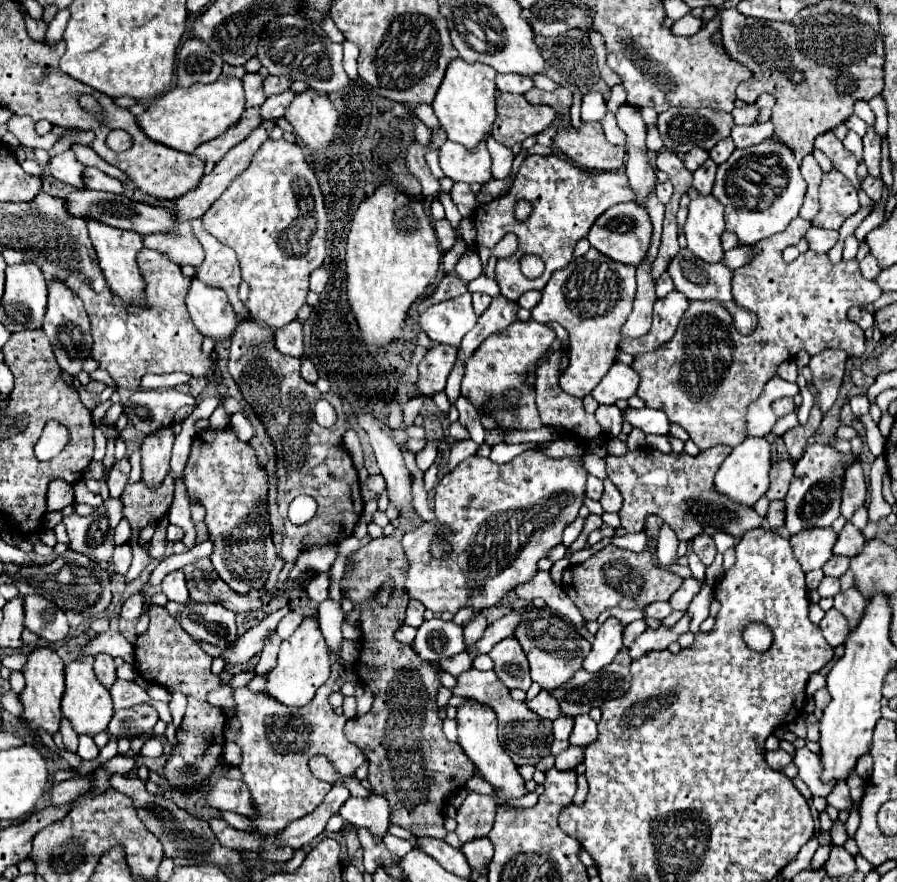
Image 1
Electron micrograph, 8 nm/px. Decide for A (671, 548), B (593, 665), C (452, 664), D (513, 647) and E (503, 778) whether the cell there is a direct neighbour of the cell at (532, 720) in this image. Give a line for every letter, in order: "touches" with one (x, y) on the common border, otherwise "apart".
A: apart
B: apart
C: touches (464, 671)
D: touches (500, 679)
E: touches (497, 729)

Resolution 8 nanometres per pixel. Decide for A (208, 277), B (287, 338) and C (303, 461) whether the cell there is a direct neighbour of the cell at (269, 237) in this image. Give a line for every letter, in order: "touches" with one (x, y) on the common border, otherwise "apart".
A: touches (225, 245)
B: touches (286, 325)
C: touches (260, 323)

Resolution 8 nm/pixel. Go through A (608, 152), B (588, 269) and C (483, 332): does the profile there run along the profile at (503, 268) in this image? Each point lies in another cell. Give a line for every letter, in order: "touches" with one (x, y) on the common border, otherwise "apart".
A: touches (582, 166)
B: touches (557, 270)
C: touches (507, 298)

